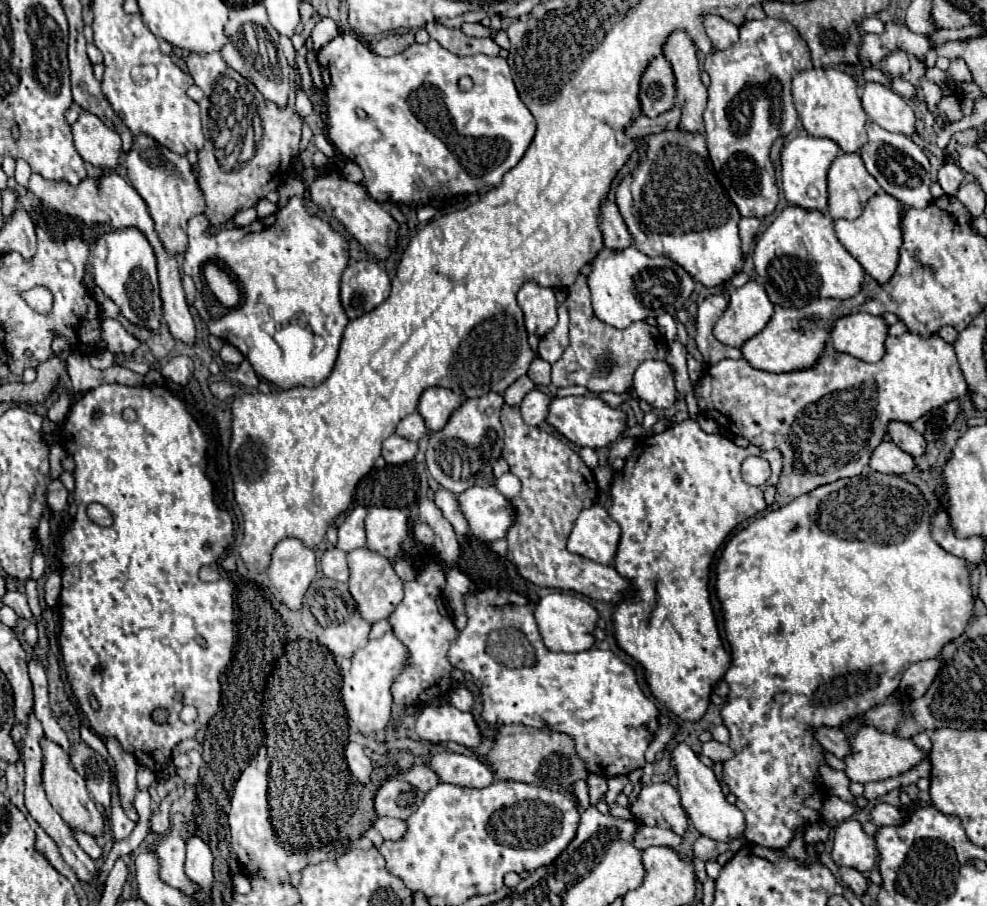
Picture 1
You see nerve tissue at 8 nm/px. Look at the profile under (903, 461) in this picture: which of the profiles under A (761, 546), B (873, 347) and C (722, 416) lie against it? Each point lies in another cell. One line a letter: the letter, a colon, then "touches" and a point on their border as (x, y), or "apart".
A: touches (884, 472)
B: apart
C: touches (872, 452)

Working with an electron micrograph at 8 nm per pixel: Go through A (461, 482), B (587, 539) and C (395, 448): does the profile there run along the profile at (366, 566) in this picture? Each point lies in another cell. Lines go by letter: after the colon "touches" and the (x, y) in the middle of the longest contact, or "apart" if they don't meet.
A: apart
B: apart
C: apart

